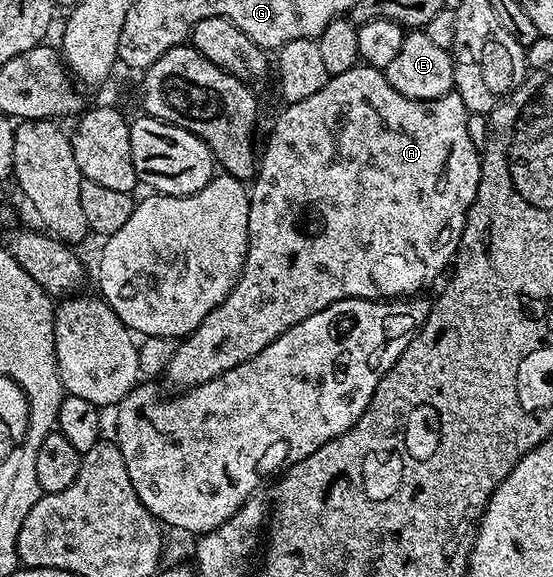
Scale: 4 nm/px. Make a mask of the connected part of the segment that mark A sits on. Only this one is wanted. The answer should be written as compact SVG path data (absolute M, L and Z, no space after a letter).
M358 63L351 67L351 71L332 74L329 82L319 87L315 95L290 101L284 108L269 133L269 142L265 145L265 153L263 149L260 154L257 175L249 189L249 246L243 271L227 299L223 299L223 303L219 303L215 311L206 315L199 327L195 327L195 331L178 344L181 346L169 357L169 381L178 385L178 390L184 391L195 385L202 385L231 371L231 367L239 367L239 363L259 355L263 347L295 327L295 323L303 323L303 319L323 311L336 301L345 301L349 297L396 299L420 294L444 269L446 272L450 268L451 262L457 256L457 244L461 242L465 220L481 178L481 153L472 145L467 131L470 111L458 93L454 91L430 101L407 99L399 95L395 87L391 87L382 70Z

